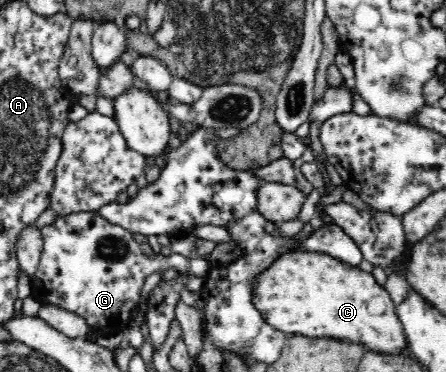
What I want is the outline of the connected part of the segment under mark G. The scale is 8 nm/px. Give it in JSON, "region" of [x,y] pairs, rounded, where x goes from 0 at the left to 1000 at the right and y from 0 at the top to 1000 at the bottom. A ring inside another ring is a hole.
{"region":[[[168,570],[146,583],[126,583],[114,605],[101,605],[90,621],[99,645],[96,680],[83,728],[70,745],[74,798],[94,817],[123,820],[186,852],[209,898],[271,895],[285,879],[285,868],[307,841],[312,782],[316,772],[325,772],[321,755],[334,734],[392,718],[401,737],[455,745],[455,734],[464,734],[464,712],[471,712],[457,694],[422,694],[401,680],[379,691],[361,685],[348,696],[330,696],[316,677],[312,653],[298,642],[298,629],[276,610],[249,602],[220,570]]]}

